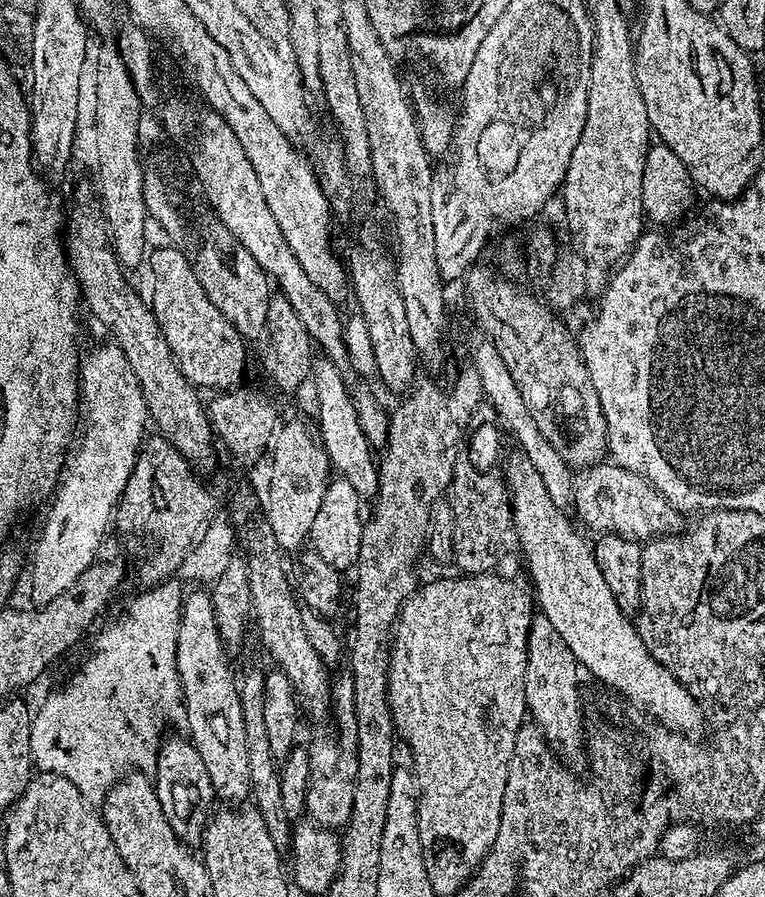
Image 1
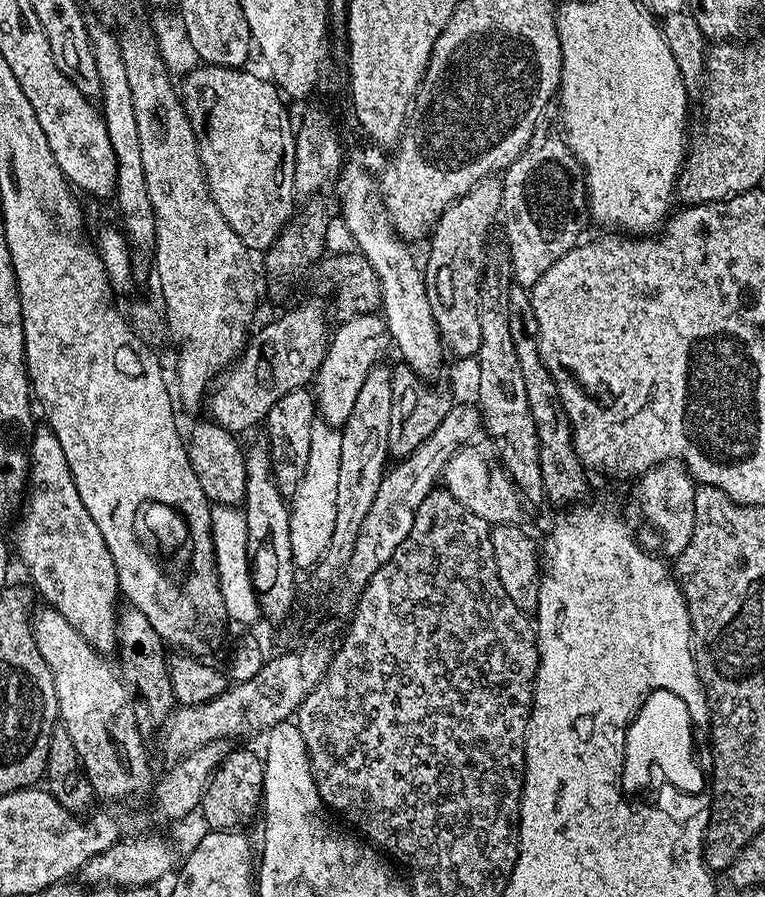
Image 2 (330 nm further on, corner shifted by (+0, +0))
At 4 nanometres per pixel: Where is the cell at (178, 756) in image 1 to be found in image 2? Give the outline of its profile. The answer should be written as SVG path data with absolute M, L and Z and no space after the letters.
M42 424L33 431L34 438L31 446L28 446L29 453L29 489L26 493L26 503L19 513L18 521L20 525L16 528L16 540L14 536L14 552L20 555L20 560L24 563L24 568L28 571L28 576L32 579L31 587L40 591L40 596L44 599L43 603L50 608L56 608L58 614L62 614L62 618L66 618L66 622L70 622L70 626L74 626L74 630L78 630L78 634L82 634L82 638L86 638L86 642L90 642L90 646L94 646L101 654L115 653L118 648L118 607L116 603L121 603L122 593L120 591L120 582L118 580L118 570L114 566L114 558L110 558L110 550L106 546L106 538L102 538L102 530L98 530L98 526L94 522L94 518L90 518L90 514L86 510L86 506L82 506L82 498L78 498L78 488L74 485L73 475L70 473L70 466L67 465L66 454L62 451L62 446L58 443L58 438L53 434L51 428Z

